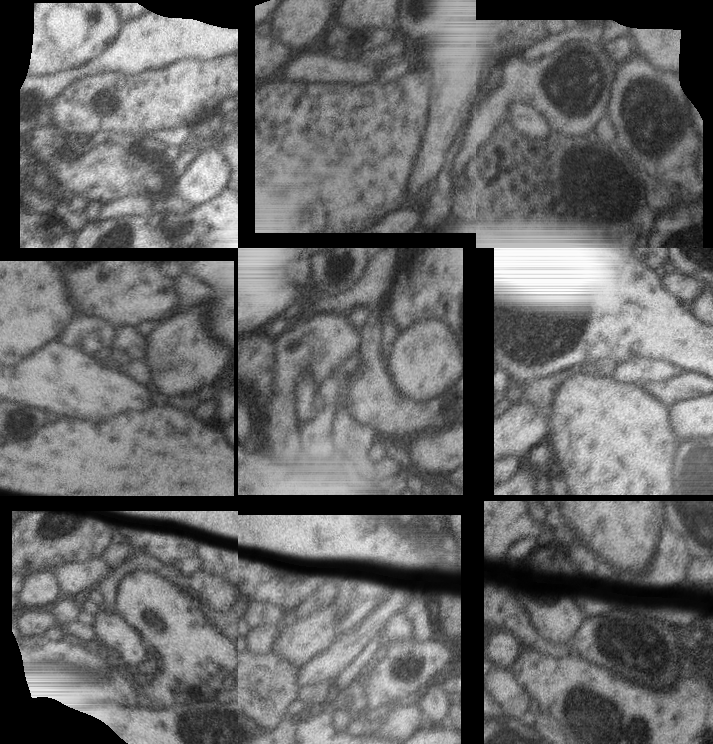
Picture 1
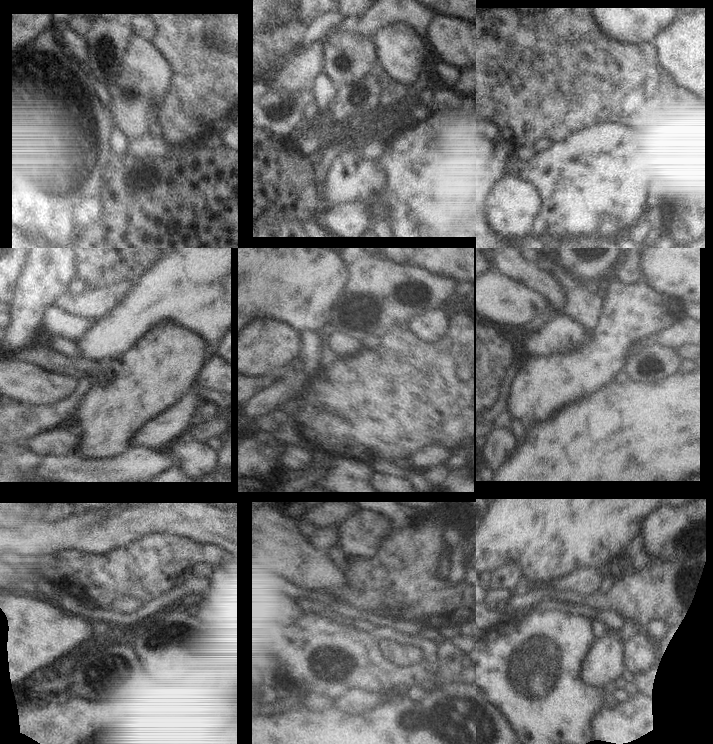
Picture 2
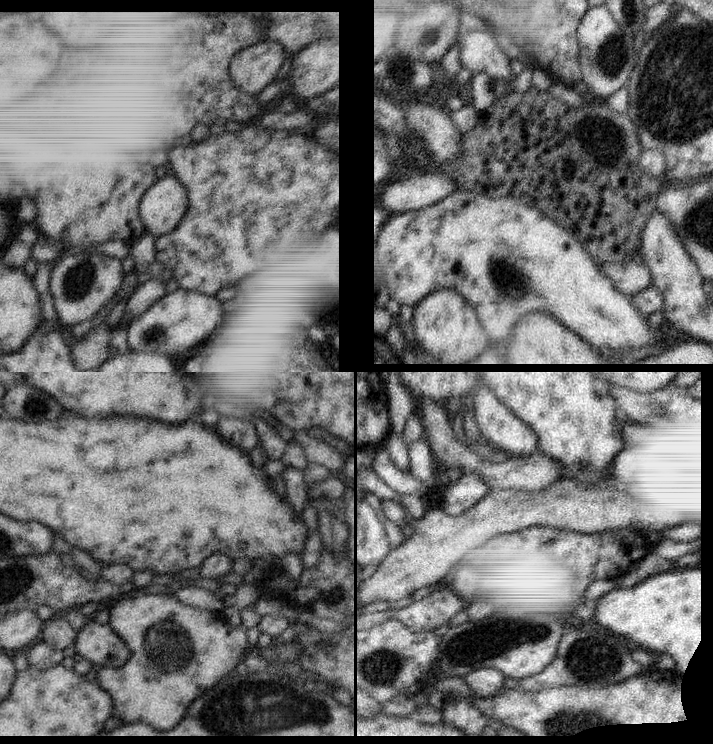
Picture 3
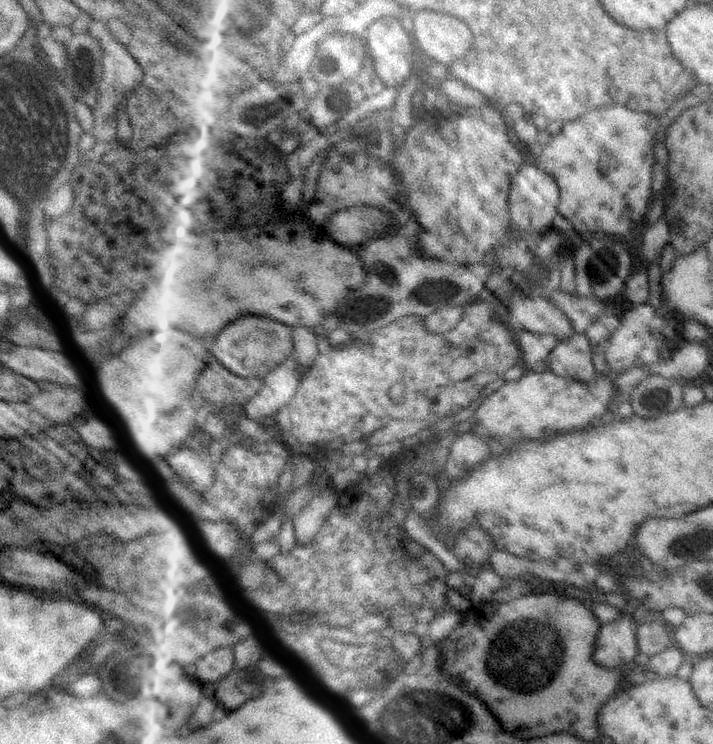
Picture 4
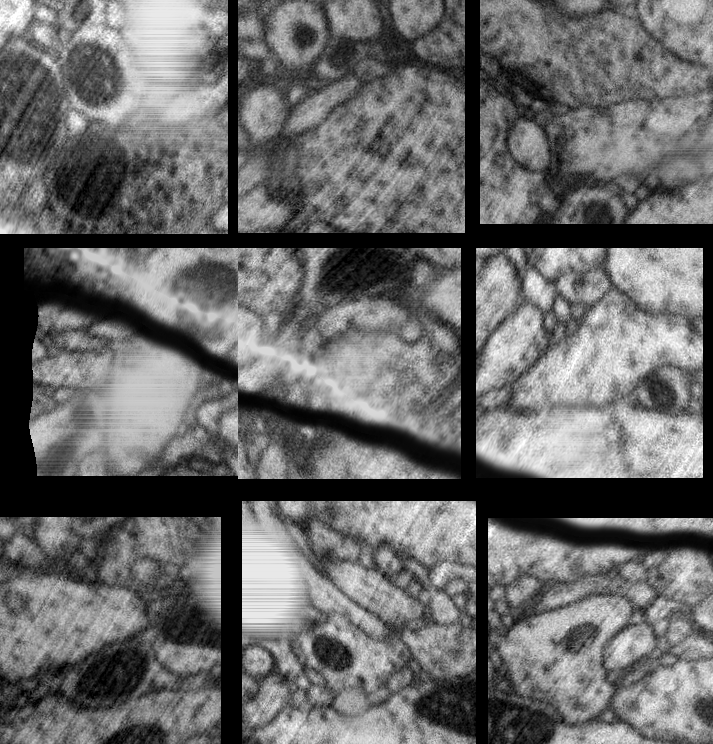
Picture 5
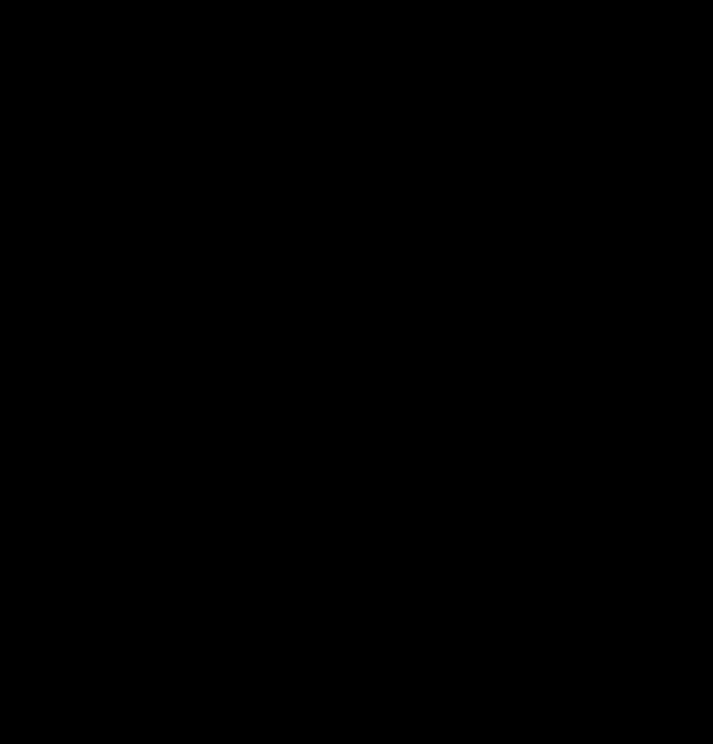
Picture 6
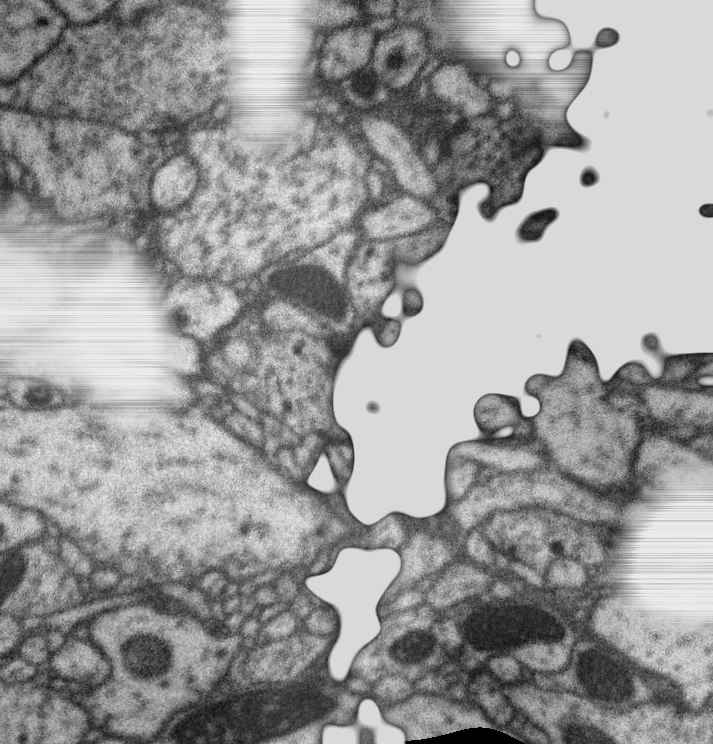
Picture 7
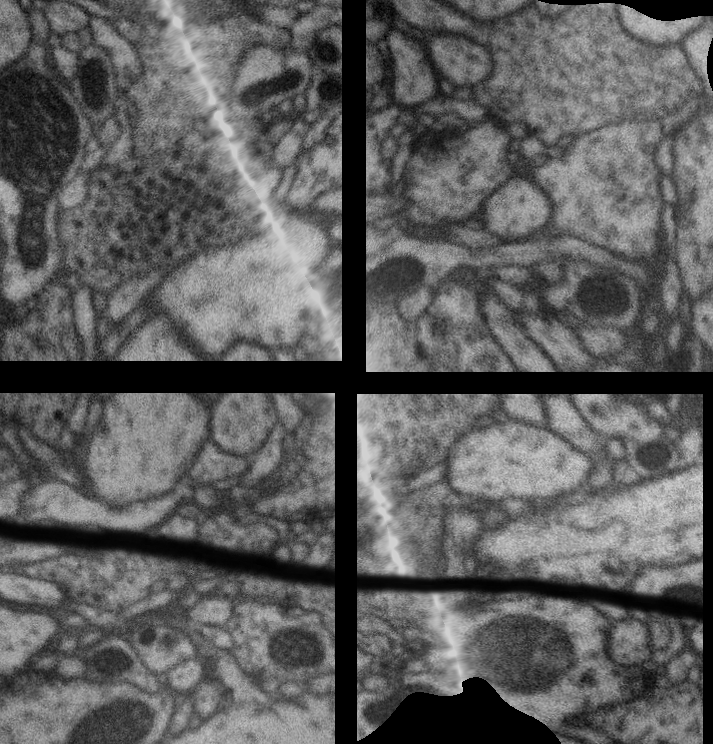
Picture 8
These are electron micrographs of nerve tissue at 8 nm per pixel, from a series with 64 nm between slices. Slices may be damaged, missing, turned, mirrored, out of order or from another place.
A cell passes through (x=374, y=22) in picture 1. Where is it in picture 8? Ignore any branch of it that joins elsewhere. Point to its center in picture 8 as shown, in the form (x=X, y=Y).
(x=415, y=86)

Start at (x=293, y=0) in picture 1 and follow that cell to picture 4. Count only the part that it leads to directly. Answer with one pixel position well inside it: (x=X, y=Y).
(x=444, y=38)

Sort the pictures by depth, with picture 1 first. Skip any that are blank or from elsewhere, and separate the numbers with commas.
1, 5, 7, 3, 2, 4, 8

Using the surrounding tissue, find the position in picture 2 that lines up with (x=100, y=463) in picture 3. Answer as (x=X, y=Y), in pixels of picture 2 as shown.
(x=602, y=427)

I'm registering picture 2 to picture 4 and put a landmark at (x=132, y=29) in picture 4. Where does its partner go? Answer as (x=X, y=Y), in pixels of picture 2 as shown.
(x=153, y=26)

